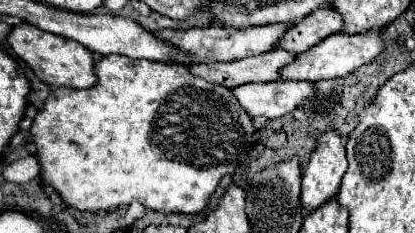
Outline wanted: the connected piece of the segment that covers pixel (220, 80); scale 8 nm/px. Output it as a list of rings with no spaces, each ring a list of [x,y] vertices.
[[[269,50],[261,56],[249,56],[235,62],[203,62],[191,64],[189,72],[211,84],[235,88],[249,82],[273,82],[279,80],[279,68],[293,62],[295,54],[287,50]]]

